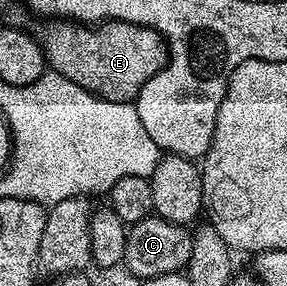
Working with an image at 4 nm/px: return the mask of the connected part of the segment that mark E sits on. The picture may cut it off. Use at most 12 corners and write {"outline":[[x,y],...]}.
{"outline":[[49,21],[45,62],[100,99],[133,103],[166,66],[151,27]]}

